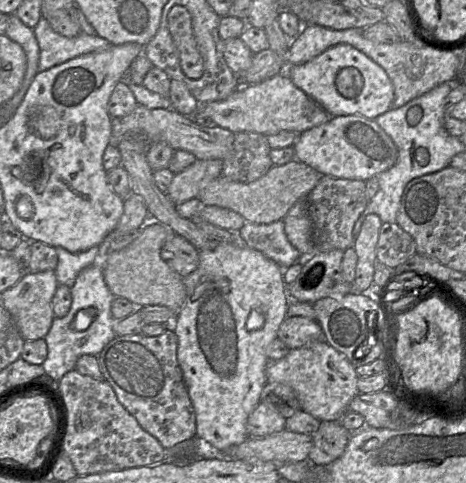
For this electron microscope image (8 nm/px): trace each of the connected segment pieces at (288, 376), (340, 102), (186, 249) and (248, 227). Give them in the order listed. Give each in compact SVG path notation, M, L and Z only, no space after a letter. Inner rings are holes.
M325 340L291 349L285 357L269 361L266 378L267 382L277 382L291 387L301 410L319 421L340 421L348 411L351 400L359 393L355 367Z
M349 44L332 46L301 65L284 61L284 73L330 117L361 115L374 120L391 108L394 99L393 84L384 69Z
M171 233L161 251L163 260L180 276L191 274L199 264L199 250L184 237Z
M282 219L270 224L245 222L237 233L240 242L261 252L282 269L295 264L300 255L287 239Z

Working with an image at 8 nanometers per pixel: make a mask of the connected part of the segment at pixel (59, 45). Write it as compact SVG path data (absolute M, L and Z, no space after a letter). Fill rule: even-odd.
M43 16L33 31L40 49L38 72L88 53L103 51L112 45L98 35L90 36L82 31L75 37L62 36L53 31Z

